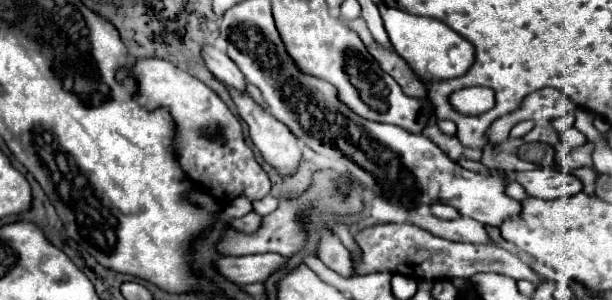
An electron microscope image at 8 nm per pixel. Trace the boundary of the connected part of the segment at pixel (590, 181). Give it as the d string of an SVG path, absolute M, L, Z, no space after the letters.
M580 168L575 170L575 175L583 183L583 192L591 196L594 194L594 179L596 179L596 172L591 168Z

